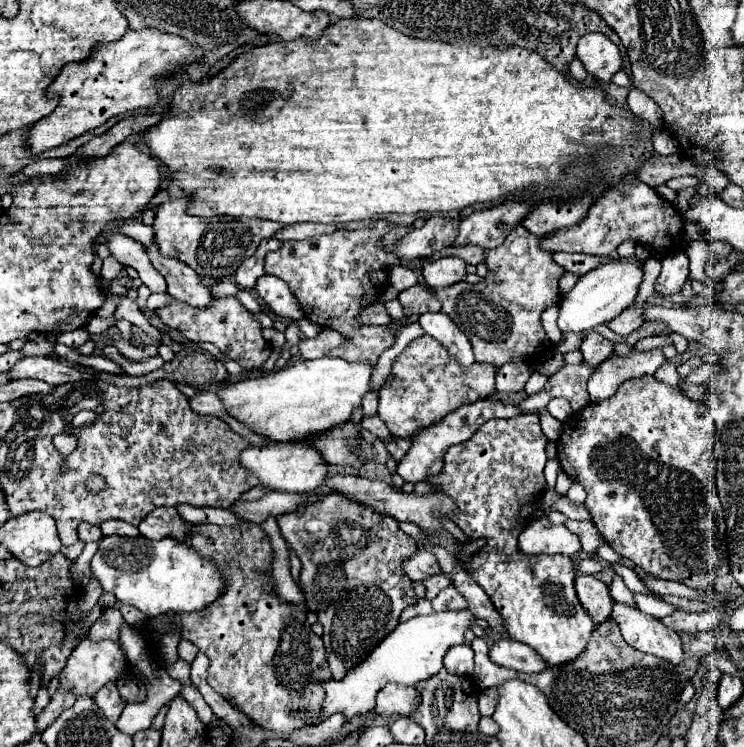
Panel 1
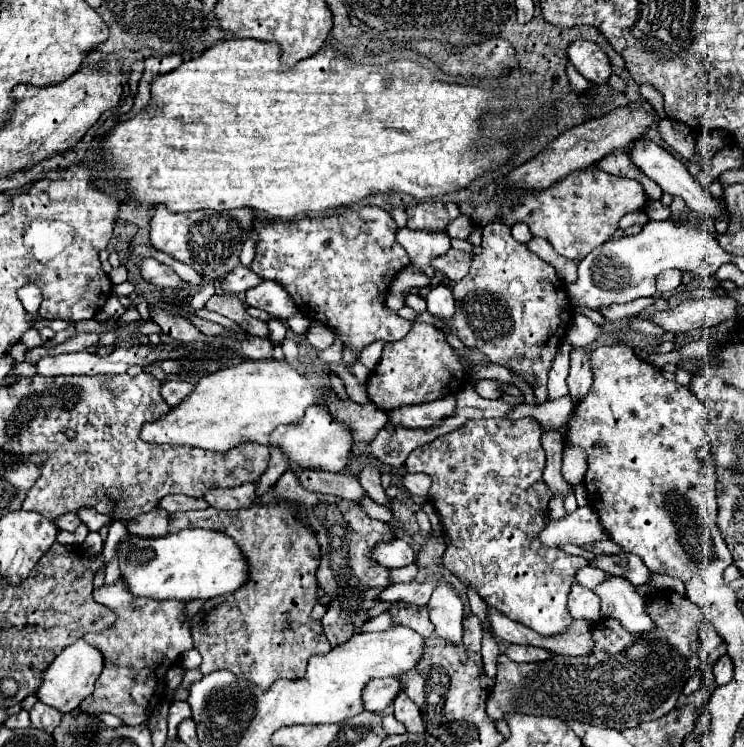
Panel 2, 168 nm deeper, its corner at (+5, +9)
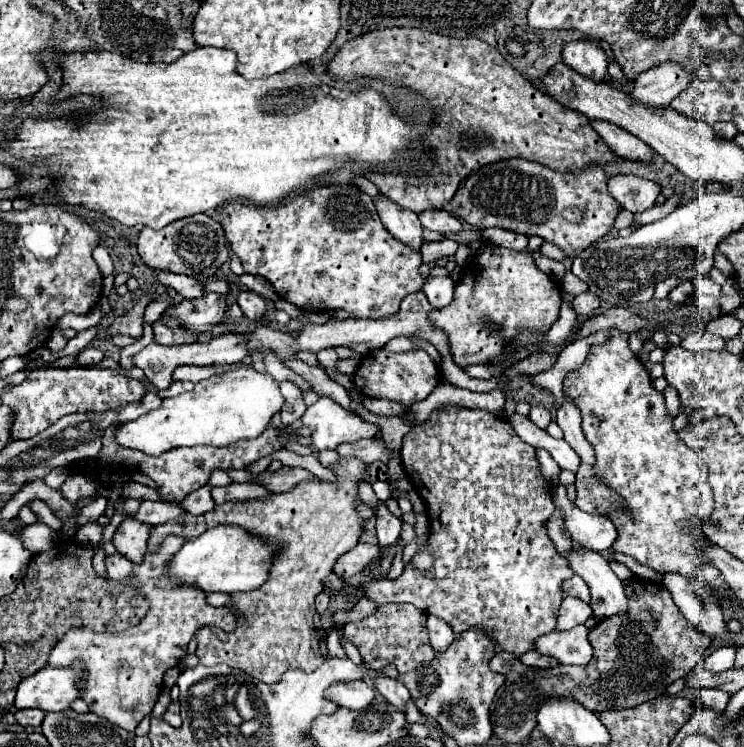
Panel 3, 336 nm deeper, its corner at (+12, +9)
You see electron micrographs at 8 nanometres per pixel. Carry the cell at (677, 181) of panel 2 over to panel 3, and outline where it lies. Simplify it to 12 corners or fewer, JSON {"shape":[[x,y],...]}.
{"shape":[[610,122],[592,128],[620,158],[642,164],[654,150]]}

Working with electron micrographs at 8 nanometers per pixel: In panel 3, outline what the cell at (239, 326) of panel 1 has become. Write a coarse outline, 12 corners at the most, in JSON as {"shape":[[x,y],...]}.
{"shape":[[264,354],[266,372],[278,382],[292,380],[300,390],[310,386],[274,354]]}

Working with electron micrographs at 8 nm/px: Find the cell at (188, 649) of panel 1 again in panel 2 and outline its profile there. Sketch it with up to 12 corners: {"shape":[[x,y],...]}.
{"shape":[[95,588],[117,614],[81,710],[147,722],[159,676],[193,648],[187,602]]}

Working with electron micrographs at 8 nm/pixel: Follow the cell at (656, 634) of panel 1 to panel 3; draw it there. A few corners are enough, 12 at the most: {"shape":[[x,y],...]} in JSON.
{"shape":[[574,550],[594,618],[628,612],[622,580],[598,552]]}

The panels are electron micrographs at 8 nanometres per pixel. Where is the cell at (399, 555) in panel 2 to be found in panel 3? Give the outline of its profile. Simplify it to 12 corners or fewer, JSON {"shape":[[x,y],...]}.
{"shape":[[358,542],[336,560],[342,578],[382,558],[380,544]]}

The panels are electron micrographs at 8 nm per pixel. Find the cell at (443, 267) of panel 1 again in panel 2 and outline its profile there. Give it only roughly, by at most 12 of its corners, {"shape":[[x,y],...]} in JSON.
{"shape":[[411,228],[397,230],[397,242],[411,264],[433,278],[433,258],[447,254],[449,236]]}

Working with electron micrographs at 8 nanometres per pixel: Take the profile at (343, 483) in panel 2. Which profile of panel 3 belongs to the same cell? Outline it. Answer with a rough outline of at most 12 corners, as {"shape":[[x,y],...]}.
{"shape":[[282,466],[258,474],[272,492],[290,492],[304,480],[314,480],[304,468]]}

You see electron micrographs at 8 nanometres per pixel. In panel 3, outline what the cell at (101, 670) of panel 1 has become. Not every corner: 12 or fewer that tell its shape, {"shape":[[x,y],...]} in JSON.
{"shape":[[80,658],[18,686],[16,708],[62,712],[80,698]]}

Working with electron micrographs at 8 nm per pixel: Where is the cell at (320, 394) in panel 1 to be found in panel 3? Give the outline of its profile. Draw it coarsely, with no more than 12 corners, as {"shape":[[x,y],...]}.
{"shape":[[240,364],[164,398],[116,440],[160,456],[258,438],[286,398]]}

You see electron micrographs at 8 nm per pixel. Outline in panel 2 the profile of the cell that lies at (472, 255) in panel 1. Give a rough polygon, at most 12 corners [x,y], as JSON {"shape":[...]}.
{"shape":[[459,214],[447,226],[449,238],[469,238],[473,222]]}

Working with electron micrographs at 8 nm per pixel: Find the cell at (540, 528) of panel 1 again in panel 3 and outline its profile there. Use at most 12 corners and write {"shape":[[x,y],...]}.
{"shape":[[557,485],[564,530],[586,550],[608,550],[618,536],[610,518],[580,510]]}

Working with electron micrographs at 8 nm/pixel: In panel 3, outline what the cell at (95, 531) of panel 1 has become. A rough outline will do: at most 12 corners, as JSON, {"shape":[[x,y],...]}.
{"shape":[[32,502],[32,512],[38,522],[52,530],[62,528],[60,518],[42,502]]}

